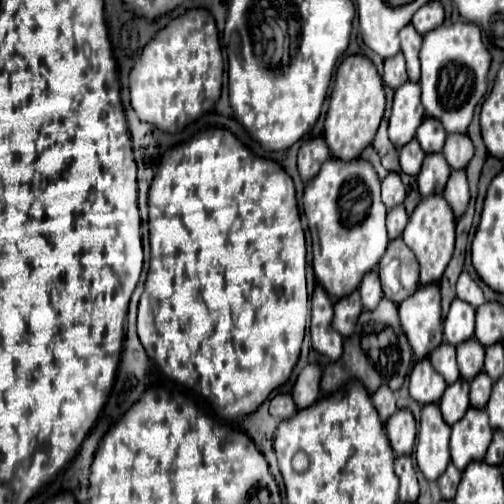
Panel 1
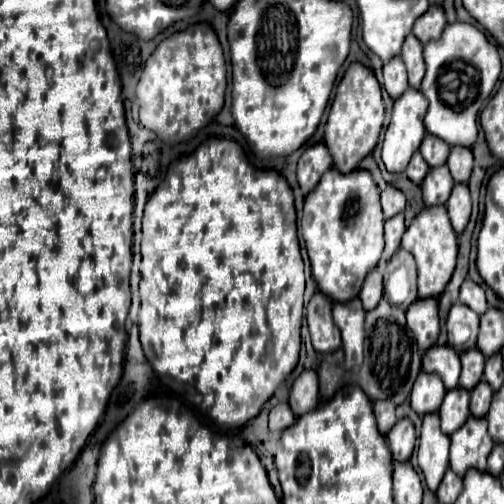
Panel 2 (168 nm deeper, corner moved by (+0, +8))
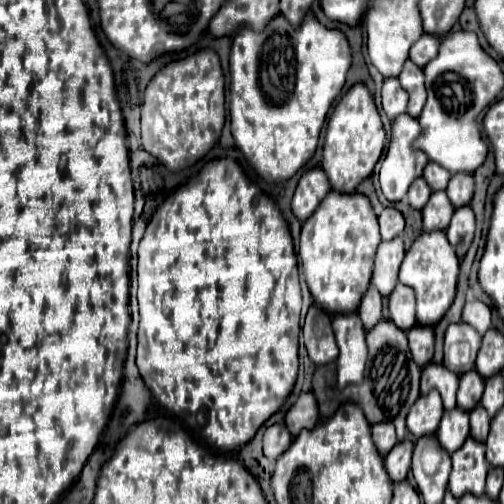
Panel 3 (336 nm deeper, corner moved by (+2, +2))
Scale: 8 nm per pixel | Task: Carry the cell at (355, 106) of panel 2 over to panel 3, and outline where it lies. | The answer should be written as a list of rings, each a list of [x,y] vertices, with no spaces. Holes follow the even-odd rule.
[[[355,84],[335,106],[327,126],[321,166],[329,178],[331,188],[341,194],[353,194],[357,186],[373,174],[373,168],[383,154],[383,148],[385,148],[385,130],[379,112],[375,108],[373,96],[363,84]]]

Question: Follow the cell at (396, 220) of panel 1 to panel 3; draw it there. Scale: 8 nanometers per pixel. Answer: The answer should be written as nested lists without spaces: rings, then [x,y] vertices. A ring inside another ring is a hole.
[[[393,238],[393,242],[379,244],[371,284],[379,290],[381,296],[389,296],[397,286],[397,274],[399,274],[403,256],[405,256],[405,248],[401,238]]]

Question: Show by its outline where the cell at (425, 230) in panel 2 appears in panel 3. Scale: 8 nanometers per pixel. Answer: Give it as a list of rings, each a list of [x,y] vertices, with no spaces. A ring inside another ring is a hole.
[[[435,230],[433,234],[423,232],[409,252],[405,254],[405,260],[399,270],[399,282],[413,288],[417,298],[417,324],[421,326],[435,326],[441,322],[445,312],[451,308],[457,288],[457,276],[459,276],[459,258],[455,250],[449,246],[449,240],[445,232]]]

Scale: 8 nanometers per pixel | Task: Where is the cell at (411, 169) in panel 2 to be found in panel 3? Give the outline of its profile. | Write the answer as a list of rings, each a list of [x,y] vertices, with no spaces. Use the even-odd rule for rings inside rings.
[[[417,178],[417,182],[413,182],[413,186],[409,188],[407,202],[409,202],[409,206],[411,206],[411,208],[421,210],[421,208],[427,204],[429,196],[431,196],[431,190],[429,190],[427,182],[425,182],[423,178]]]

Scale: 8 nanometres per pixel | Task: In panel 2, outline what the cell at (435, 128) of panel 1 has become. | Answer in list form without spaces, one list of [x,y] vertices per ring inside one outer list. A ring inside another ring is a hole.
[[[429,132],[425,134],[419,152],[423,154],[423,158],[427,160],[429,166],[439,166],[447,162],[447,152],[449,152],[449,144],[445,140],[439,140],[437,136],[431,136]]]

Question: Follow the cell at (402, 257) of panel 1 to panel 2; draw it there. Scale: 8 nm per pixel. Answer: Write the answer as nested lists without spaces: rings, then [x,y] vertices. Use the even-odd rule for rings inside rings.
[[[399,248],[389,262],[383,266],[383,280],[385,290],[383,298],[397,308],[407,310],[411,302],[417,300],[417,266],[411,252]]]

